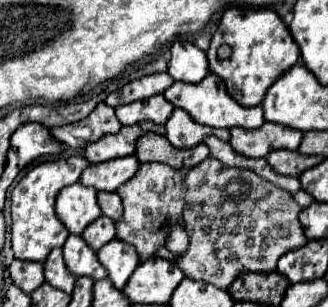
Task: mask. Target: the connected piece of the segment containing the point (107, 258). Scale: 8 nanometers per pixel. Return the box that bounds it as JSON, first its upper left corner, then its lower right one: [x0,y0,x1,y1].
[98,238,138,290]

